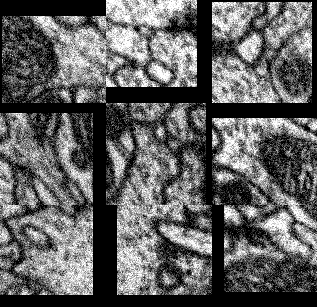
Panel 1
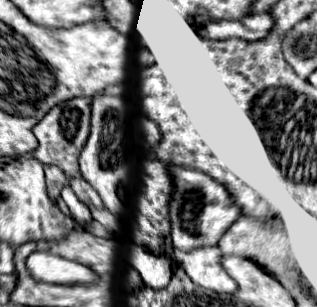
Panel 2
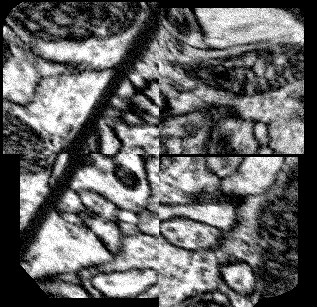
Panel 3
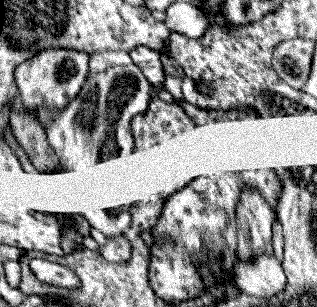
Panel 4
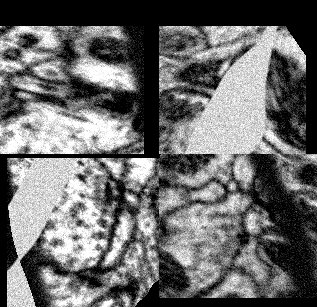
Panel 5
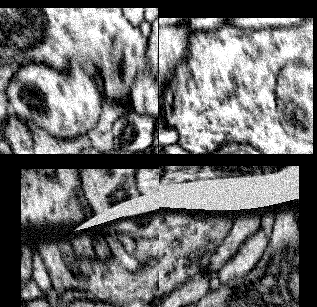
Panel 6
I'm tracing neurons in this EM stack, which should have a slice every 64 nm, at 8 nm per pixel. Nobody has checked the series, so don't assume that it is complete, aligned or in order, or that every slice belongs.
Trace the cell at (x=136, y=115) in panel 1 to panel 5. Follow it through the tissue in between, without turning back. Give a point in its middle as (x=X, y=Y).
(x=260, y=217)

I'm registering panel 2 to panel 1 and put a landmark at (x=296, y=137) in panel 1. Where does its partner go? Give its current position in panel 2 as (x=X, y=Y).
(x=295, y=89)

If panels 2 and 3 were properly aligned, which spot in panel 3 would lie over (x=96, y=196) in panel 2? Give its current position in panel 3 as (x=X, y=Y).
(x=105, y=194)

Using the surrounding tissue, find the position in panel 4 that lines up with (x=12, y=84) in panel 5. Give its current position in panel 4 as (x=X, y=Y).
(x=12, y=104)

